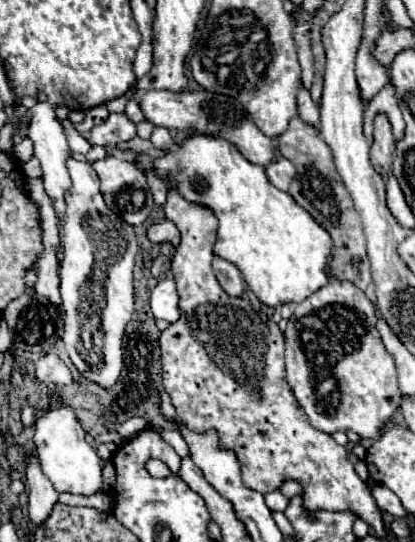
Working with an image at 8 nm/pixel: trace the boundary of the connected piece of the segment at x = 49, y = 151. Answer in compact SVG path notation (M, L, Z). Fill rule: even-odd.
M38 97L36 105L30 109L30 113L34 113L34 117L32 117L28 129L30 129L30 137L34 141L34 157L38 157L40 163L42 163L44 189L46 189L46 193L50 193L50 197L54 201L54 209L58 209L58 213L64 213L64 209L66 209L64 195L66 195L66 189L70 185L70 175L68 175L68 169L66 169L70 149L68 149L68 143L66 143L66 135L64 135L60 123L56 121L54 109L50 109L50 105L46 105L46 97Z

